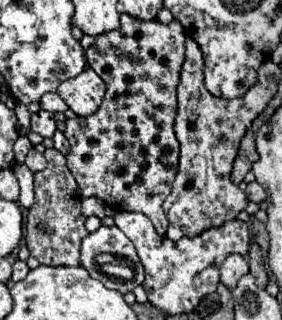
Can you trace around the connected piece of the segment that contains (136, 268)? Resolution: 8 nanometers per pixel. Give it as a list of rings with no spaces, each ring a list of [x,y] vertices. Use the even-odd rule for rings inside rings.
[[[100,226],[96,232],[88,234],[84,240],[82,240],[82,248],[80,248],[80,264],[88,270],[88,274],[96,280],[100,280],[106,288],[112,288],[112,290],[118,290],[122,294],[134,290],[138,284],[142,284],[144,280],[144,268],[140,264],[140,258],[130,242],[130,238],[116,226]],[[108,264],[114,264],[114,266],[128,266],[132,270],[132,276],[130,278],[120,278],[120,276],[114,276],[114,274],[108,274],[104,270],[104,266]]]

